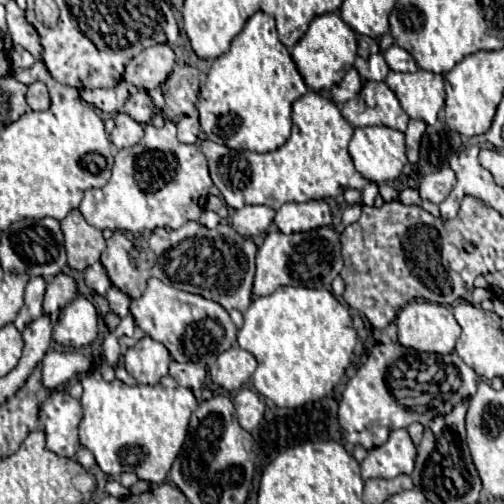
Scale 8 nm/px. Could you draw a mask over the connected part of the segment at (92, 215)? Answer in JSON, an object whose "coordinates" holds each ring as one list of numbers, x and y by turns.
{"coordinates":[[166,119,164,127,146,125,146,135,128,149,118,151,112,167,112,177,102,189,92,189,84,193,84,199,80,203,80,213,84,219,106,231,128,231,134,237,140,237,140,231,152,231,154,227,172,227,178,229,188,221,198,221,200,213,204,211,204,203,208,197,208,189,212,187,212,179,208,175,208,163,204,159,204,153,200,151,200,145,186,145,176,139,176,125]]}

